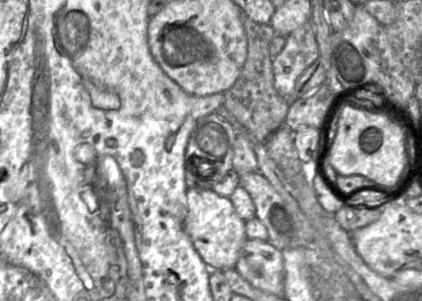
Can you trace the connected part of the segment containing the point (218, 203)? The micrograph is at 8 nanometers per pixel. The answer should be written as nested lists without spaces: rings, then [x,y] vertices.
[[[187,189],[186,202],[187,213],[184,229],[202,260],[213,271],[233,269],[247,238],[245,232],[246,221],[238,216],[230,198],[216,194],[212,189]]]

